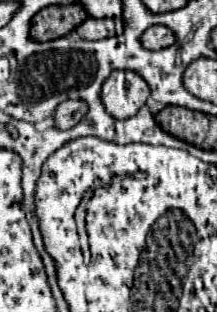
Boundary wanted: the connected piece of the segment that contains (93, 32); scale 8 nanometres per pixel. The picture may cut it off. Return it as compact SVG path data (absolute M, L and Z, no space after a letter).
M89 17L89 21L83 21L77 29L81 39L105 39L109 35L107 27L105 27L105 19L95 19Z

